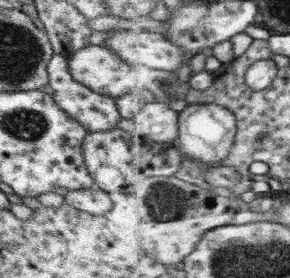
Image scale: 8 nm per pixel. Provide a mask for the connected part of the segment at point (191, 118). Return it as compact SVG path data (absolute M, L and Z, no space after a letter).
M190 104L179 112L179 137L174 145L183 157L191 157L194 161L205 164L218 163L226 159L234 145L238 131L237 119L227 107L218 104Z

